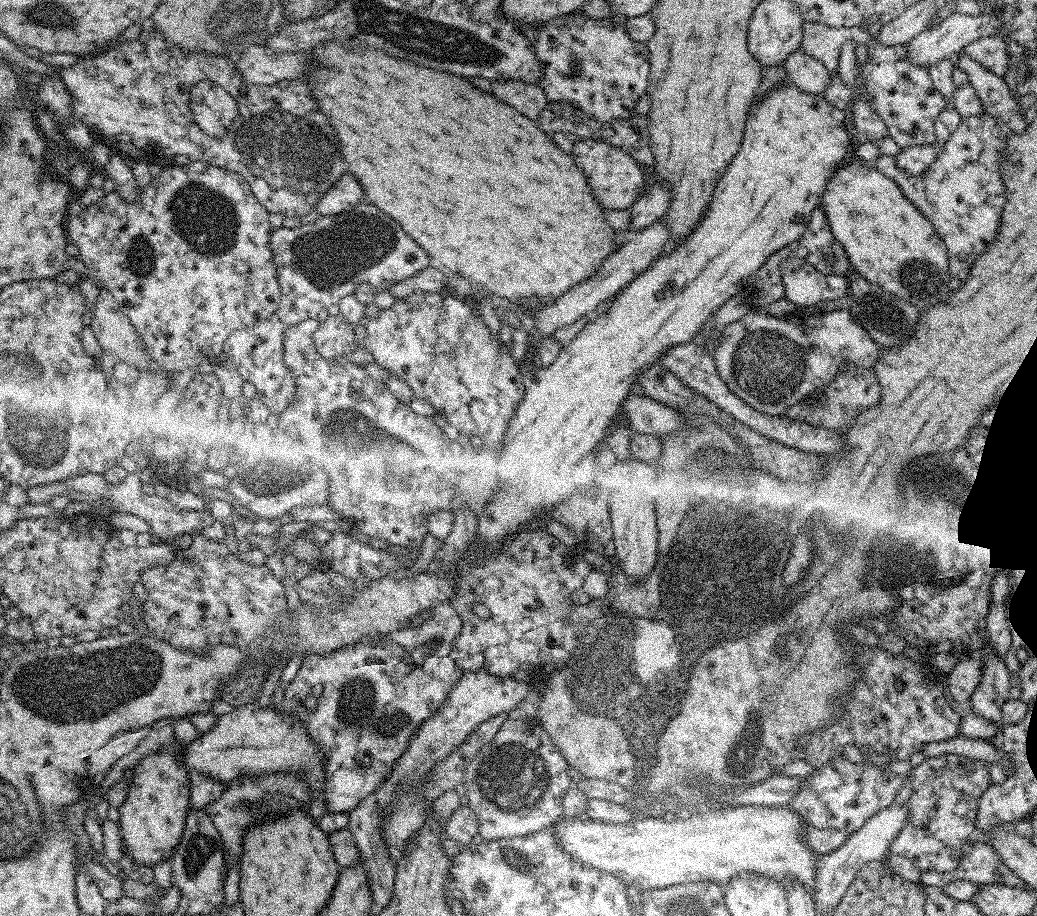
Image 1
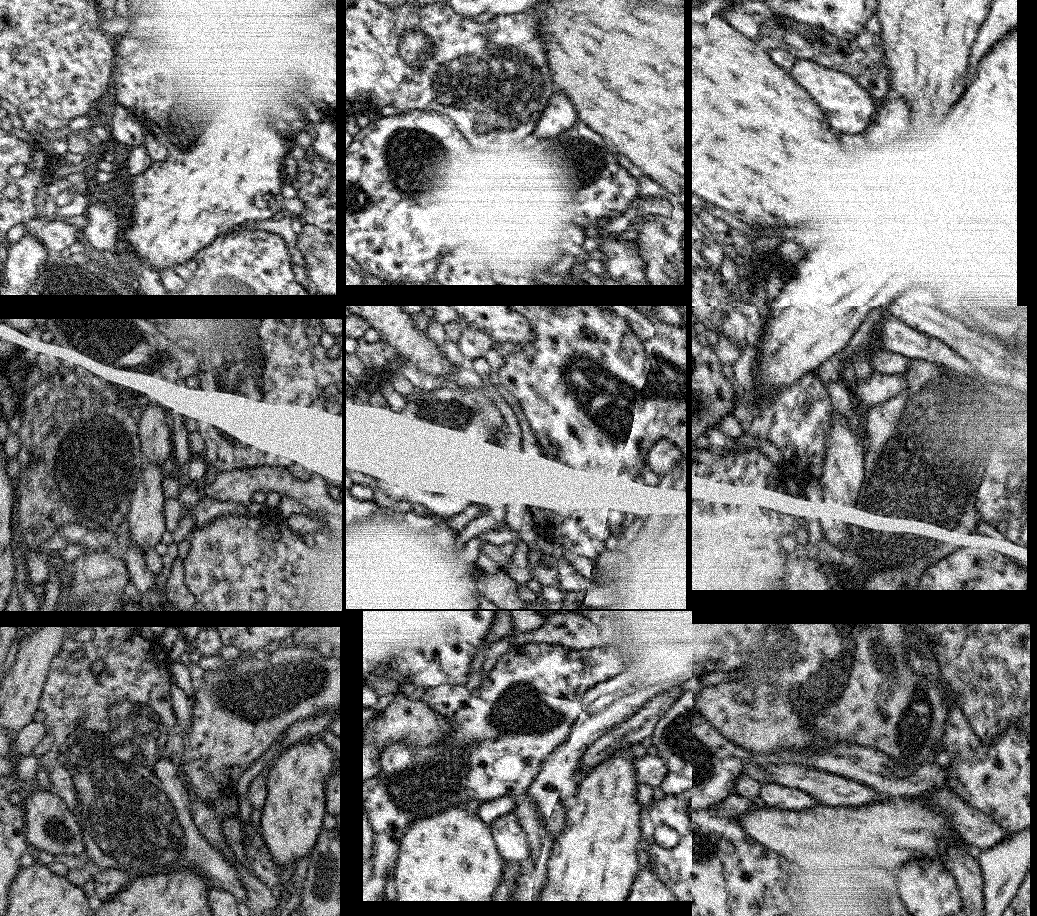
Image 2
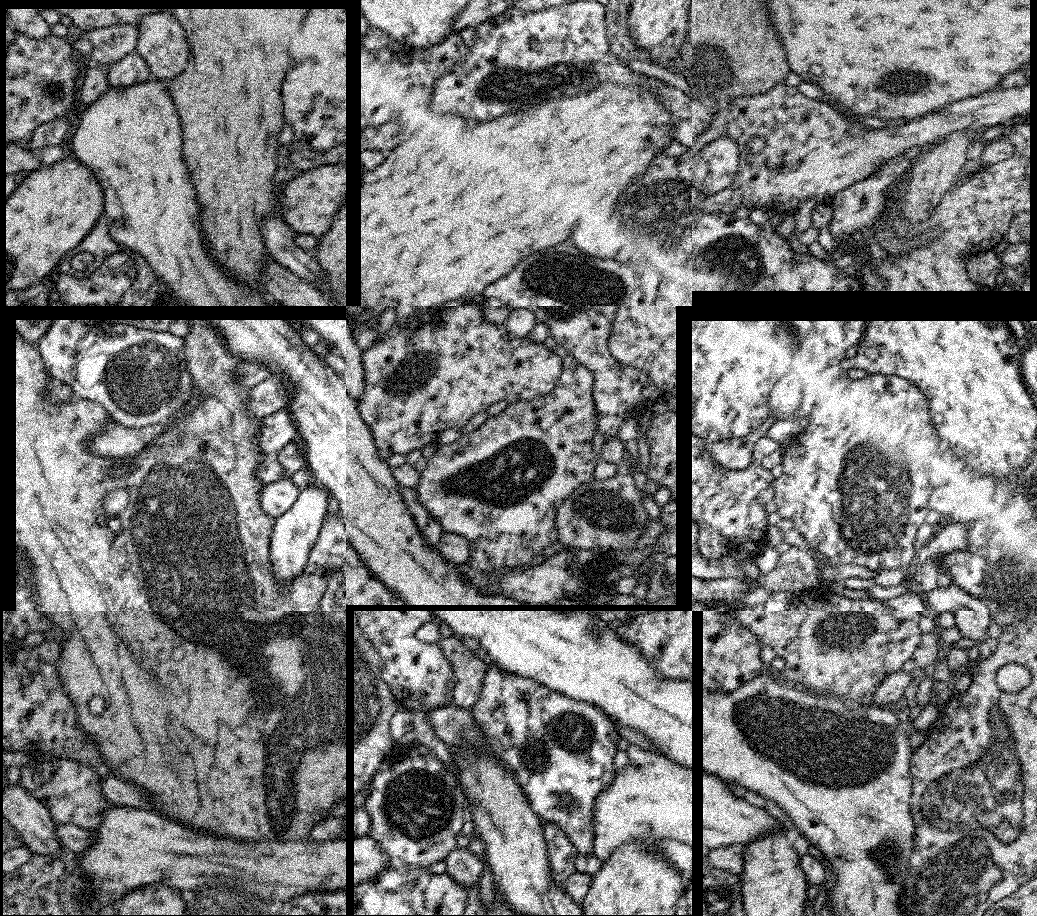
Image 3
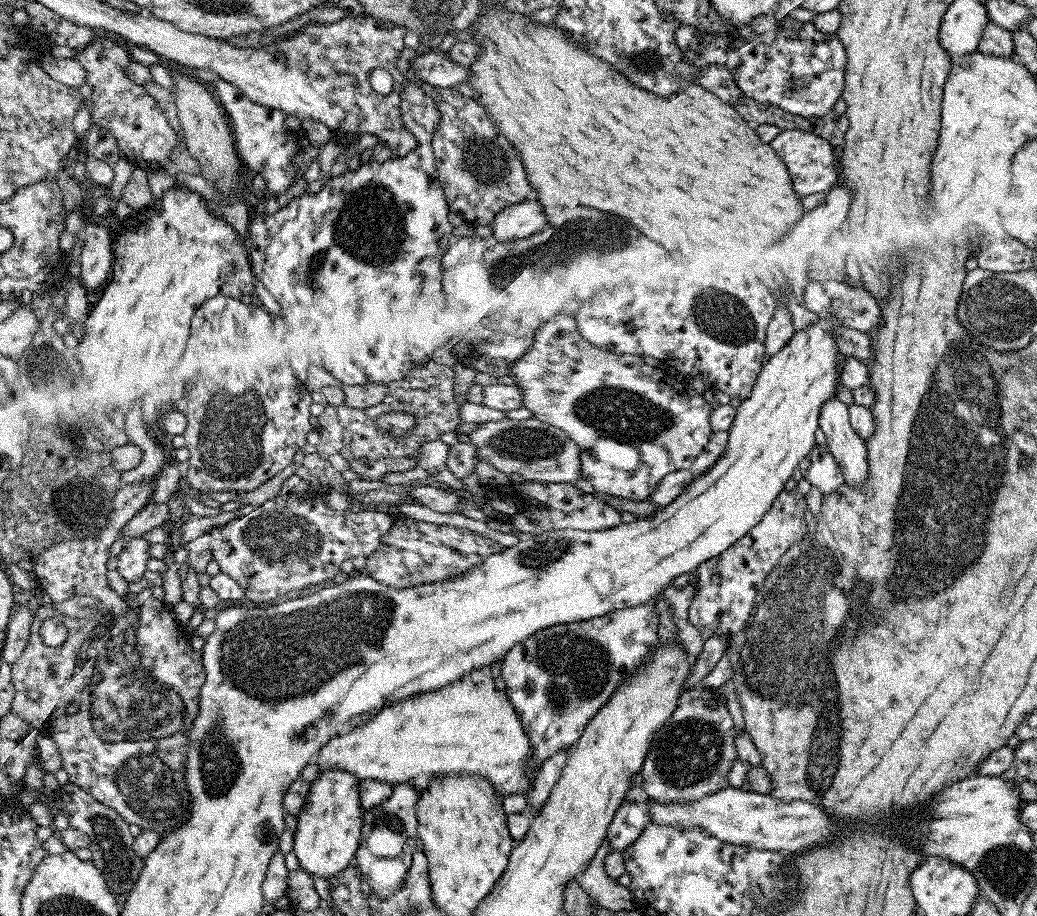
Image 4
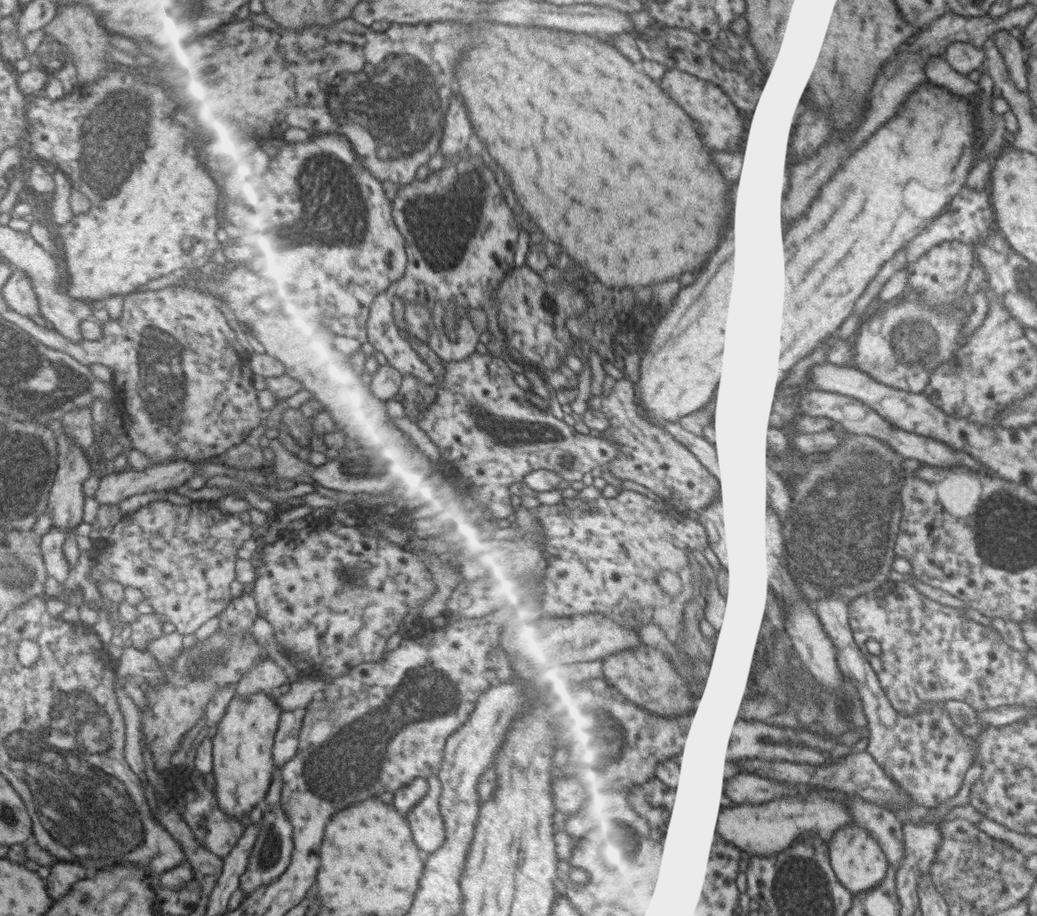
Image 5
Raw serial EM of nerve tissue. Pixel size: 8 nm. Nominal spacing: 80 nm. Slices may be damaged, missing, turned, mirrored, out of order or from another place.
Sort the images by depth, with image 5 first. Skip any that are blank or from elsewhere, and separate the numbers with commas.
5, 2, 1, 3, 4

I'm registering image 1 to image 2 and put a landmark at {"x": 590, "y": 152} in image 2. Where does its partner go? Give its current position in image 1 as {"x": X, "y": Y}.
{"x": 380, "y": 230}

